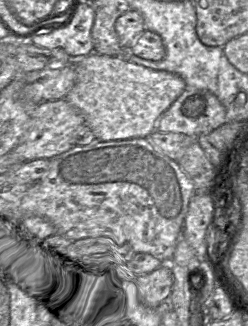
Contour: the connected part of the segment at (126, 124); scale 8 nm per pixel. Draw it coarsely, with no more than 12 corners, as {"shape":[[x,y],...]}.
{"shape":[[95,52],[65,100],[99,141],[147,138],[185,81]]}

